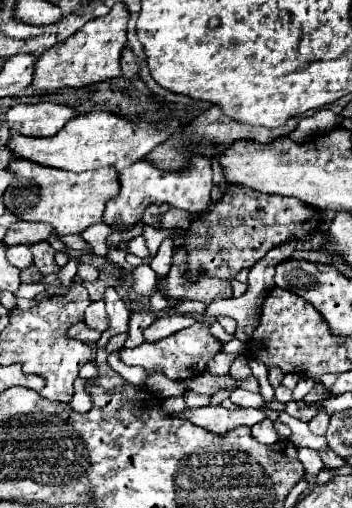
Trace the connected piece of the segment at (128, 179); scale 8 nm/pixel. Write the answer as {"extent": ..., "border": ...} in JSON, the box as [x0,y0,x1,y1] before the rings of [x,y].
{"extent":[103,158,213,232],"border":[[[197,158],[197,162],[193,162],[193,170],[185,170],[185,174],[165,174],[165,170],[157,170],[155,166],[149,166],[149,162],[139,160],[127,170],[119,172],[119,182],[119,196],[109,198],[103,212],[103,224],[117,232],[131,230],[135,224],[139,224],[145,208],[151,204],[169,204],[173,208],[181,208],[187,212],[203,212],[211,204],[213,174],[209,158]]]}

